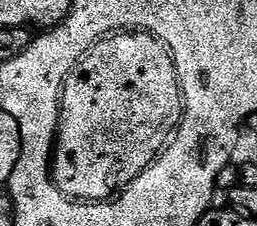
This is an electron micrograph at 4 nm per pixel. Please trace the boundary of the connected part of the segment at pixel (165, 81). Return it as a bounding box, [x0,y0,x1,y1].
[53,32,185,204]

